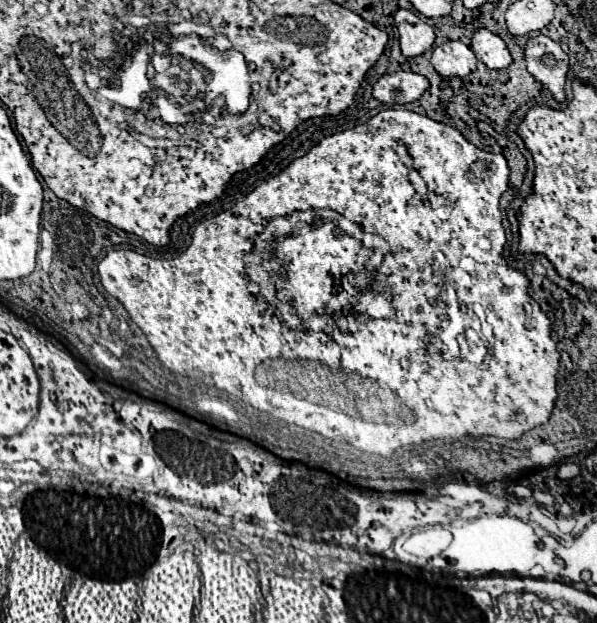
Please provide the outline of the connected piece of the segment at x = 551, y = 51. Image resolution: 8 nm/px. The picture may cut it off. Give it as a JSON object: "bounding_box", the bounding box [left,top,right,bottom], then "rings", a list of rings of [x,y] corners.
{"bounding_box":[525,35,569,101],"rings":[[[539,35],[527,41],[525,45],[525,63],[527,71],[553,93],[555,101],[565,101],[565,77],[569,71],[567,53],[553,39]]]}

